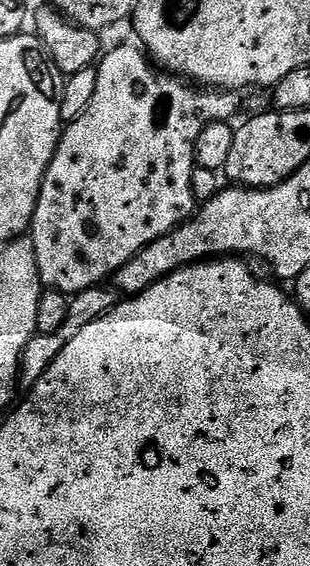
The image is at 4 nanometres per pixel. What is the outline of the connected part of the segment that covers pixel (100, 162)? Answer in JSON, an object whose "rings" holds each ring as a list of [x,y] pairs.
{"rings":[[[138,46],[135,47],[115,47],[108,55],[106,52],[98,60],[97,89],[93,93],[93,101],[89,101],[89,105],[80,113],[79,118],[64,126],[59,136],[59,144],[55,150],[53,161],[43,178],[37,209],[31,218],[29,238],[37,257],[39,278],[44,288],[62,291],[68,297],[78,294],[79,291],[100,286],[105,281],[102,279],[110,280],[115,272],[120,271],[133,257],[137,257],[137,253],[141,253],[141,249],[145,249],[153,241],[157,241],[157,237],[165,237],[165,233],[177,229],[186,219],[190,219],[195,214],[197,200],[193,176],[197,166],[195,161],[197,137],[201,137],[201,133],[210,123],[234,120],[234,115],[239,111],[240,96],[236,92],[222,89],[200,89],[170,73],[159,73],[159,76],[155,76],[156,68],[153,66],[152,60]]]}

